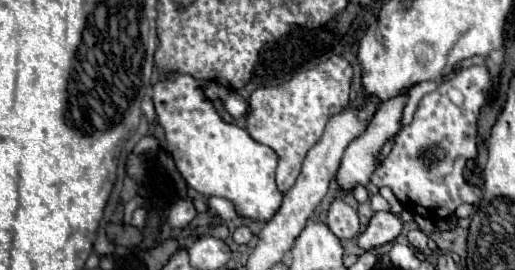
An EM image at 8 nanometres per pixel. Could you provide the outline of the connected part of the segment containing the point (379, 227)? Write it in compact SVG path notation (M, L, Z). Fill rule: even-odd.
M376 212L366 230L358 236L358 246L362 250L372 250L386 242L392 242L402 232L402 222L392 212Z

